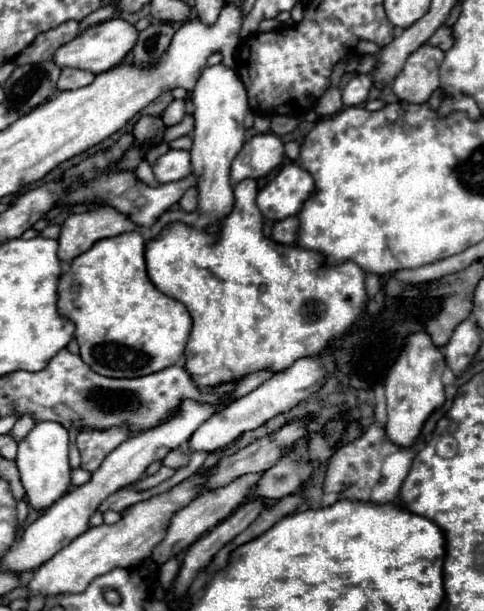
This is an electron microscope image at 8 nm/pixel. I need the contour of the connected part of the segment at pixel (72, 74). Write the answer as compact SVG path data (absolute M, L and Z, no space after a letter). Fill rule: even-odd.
M64 68L58 80L58 90L74 90L92 84L96 74L90 70L80 70L80 68Z

